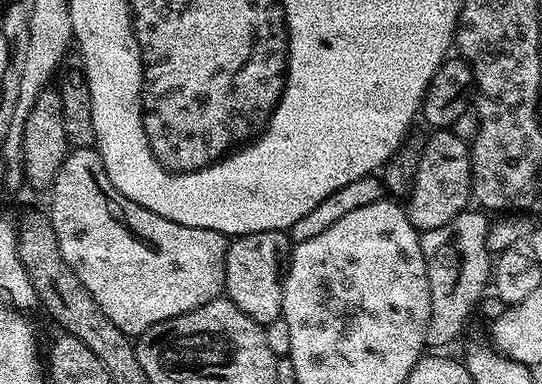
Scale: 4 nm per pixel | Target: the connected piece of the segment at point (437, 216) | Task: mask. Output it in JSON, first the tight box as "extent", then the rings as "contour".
{"extent":[405,128,471,231],"contour":[[[450,128],[432,132],[423,143],[421,163],[417,163],[417,179],[405,201],[407,218],[417,231],[436,229],[451,224],[464,212],[471,195],[471,151],[466,140]]]}

